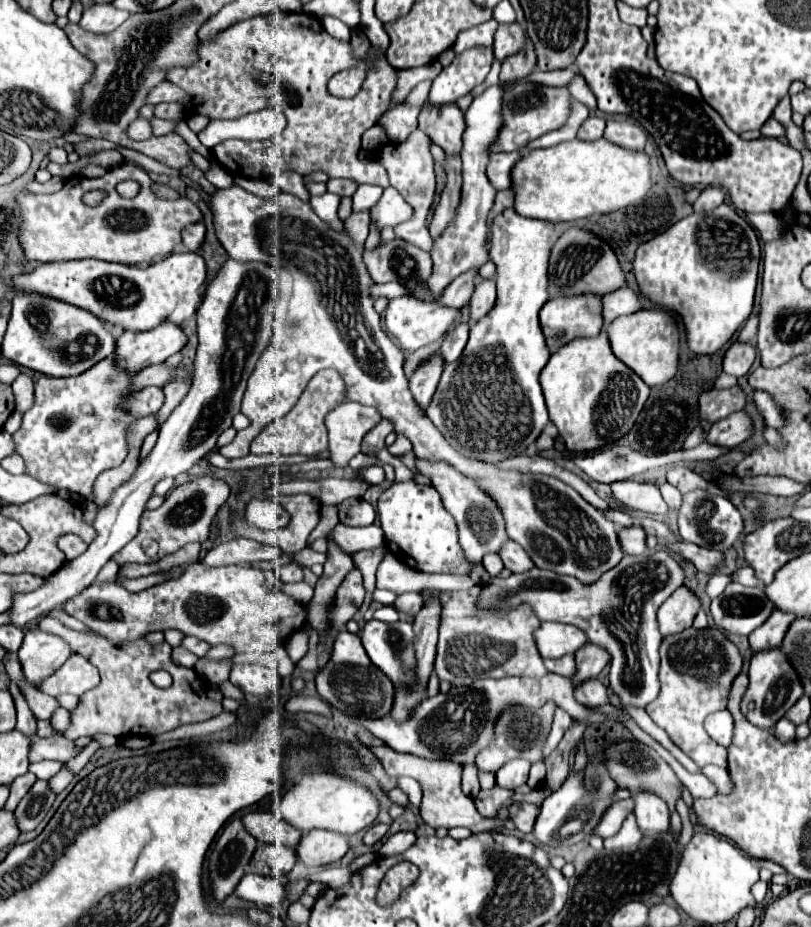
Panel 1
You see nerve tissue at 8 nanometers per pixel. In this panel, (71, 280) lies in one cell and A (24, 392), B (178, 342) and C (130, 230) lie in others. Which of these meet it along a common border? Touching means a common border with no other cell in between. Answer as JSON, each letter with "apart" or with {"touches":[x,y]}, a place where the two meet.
{"A":"apart","B":{"touches":[152,328]},"C":{"touches":[108,261]}}

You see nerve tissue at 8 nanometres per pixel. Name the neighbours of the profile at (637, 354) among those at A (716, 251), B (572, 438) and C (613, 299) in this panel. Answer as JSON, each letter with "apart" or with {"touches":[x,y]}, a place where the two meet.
{"A":{"touches":[666,309]},"B":{"touches":[622,360]},"C":{"touches":[623,315]}}

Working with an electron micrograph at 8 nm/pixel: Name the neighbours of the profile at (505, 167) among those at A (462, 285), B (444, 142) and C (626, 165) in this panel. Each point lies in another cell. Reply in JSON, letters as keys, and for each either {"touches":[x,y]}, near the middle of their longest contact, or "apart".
{"A":"apart","B":"apart","C":{"touches":[512,170]}}

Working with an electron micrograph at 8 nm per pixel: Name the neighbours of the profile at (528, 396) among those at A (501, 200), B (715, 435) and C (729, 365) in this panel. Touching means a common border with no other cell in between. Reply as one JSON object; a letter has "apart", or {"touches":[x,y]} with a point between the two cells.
{"A":{"touches":[499,214]},"B":"apart","C":"apart"}

